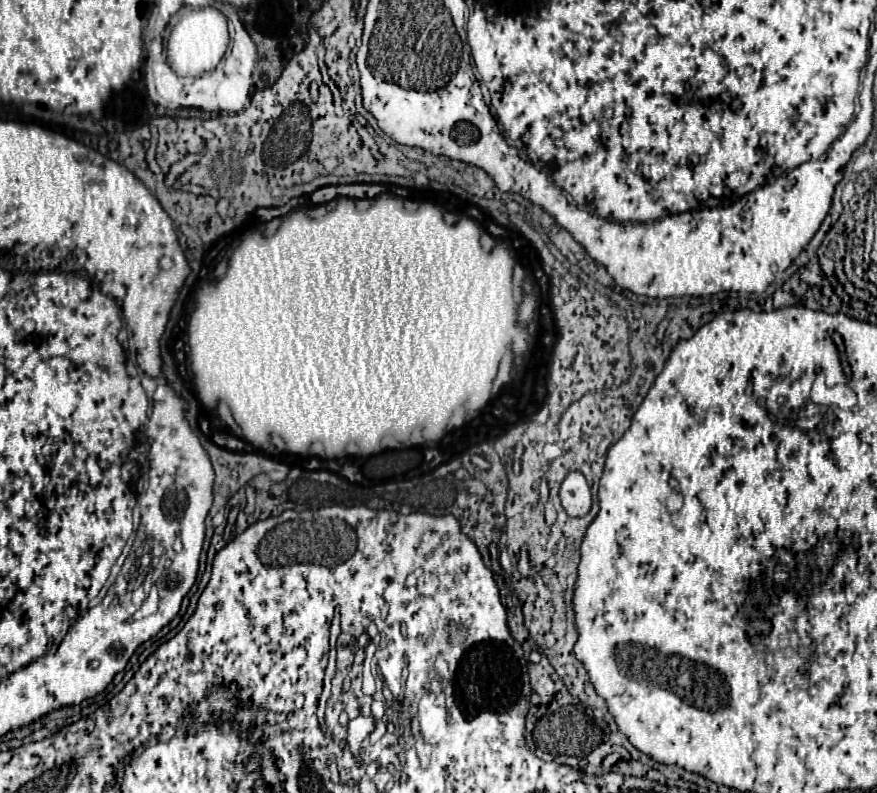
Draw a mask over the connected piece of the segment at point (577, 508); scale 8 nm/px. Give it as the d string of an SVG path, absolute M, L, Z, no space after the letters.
M570 471L560 485L560 503L570 517L582 517L590 511L590 487L580 471Z

